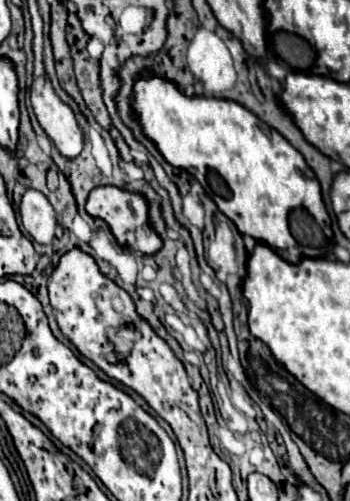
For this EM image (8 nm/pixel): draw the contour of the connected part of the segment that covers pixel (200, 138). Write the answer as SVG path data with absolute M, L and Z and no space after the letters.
M148 78L134 84L134 112L144 134L158 146L162 156L176 168L188 170L206 188L210 188L210 170L220 176L230 192L214 192L218 208L236 224L236 228L260 244L268 244L290 264L300 264L310 252L300 252L288 228L288 216L296 208L306 208L316 222L332 234L320 182L304 156L274 128L256 114L232 100L186 96L176 84Z

